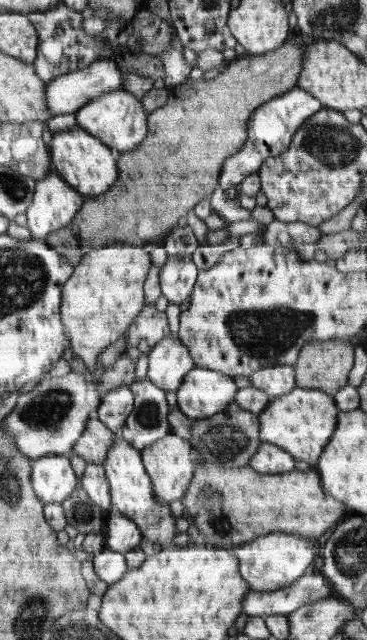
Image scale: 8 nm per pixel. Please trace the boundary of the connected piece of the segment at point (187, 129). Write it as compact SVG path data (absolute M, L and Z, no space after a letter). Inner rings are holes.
M293 33L292 37L288 37L288 40L284 40L284 43L280 44L280 47L271 52L265 53L262 56L254 56L245 54L244 56L237 57L234 61L228 63L228 65L218 73L215 78L210 80L204 79L191 79L188 77L182 85L176 85L170 88L170 94L166 105L156 109L149 115L149 135L148 138L139 145L136 150L132 152L120 153L120 177L116 181L115 185L110 189L108 193L104 193L101 196L94 196L86 198L83 203L83 208L77 213L74 223L66 228L63 228L59 232L50 235L47 238L47 243L59 250L64 257L77 266L93 249L100 249L101 246L140 246L148 245L150 243L160 244L167 235L178 227L178 219L186 217L190 211L193 211L197 204L201 201L212 197L212 193L219 187L218 183L221 181L221 174L223 173L224 165L230 157L236 156L244 145L247 143L249 137L249 129L252 115L262 105L272 100L274 96L287 93L291 91L298 84L298 77L300 69L303 69L303 54L304 49L308 44L314 41L302 37L302 34Z

